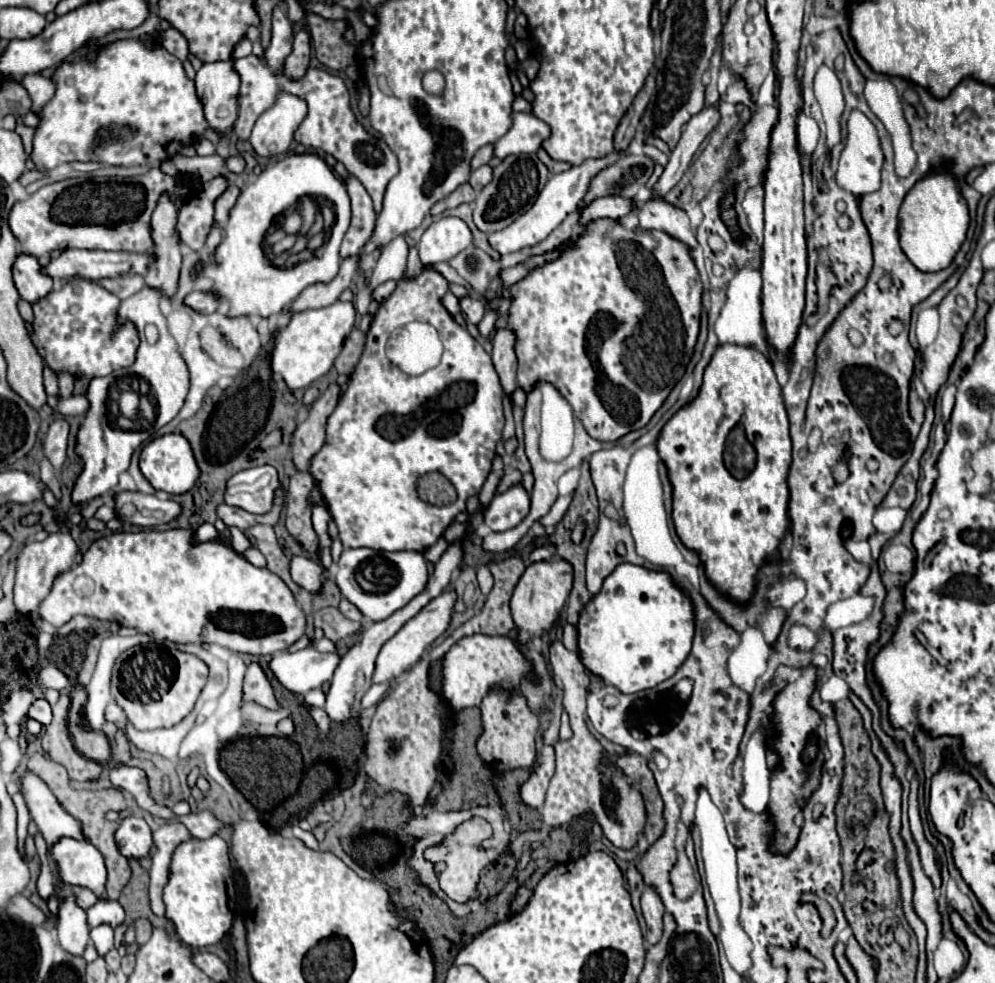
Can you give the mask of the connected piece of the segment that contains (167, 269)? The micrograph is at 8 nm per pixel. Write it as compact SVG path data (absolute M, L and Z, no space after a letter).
M167 192L161 194L157 208L151 216L151 240L153 240L153 264L149 264L145 282L161 290L165 296L173 296L177 290L177 278L181 268L181 240L177 234L177 216L181 204Z

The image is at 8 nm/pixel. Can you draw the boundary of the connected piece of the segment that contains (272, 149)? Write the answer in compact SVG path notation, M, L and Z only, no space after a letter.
M279 94L277 104L265 110L251 132L251 146L257 156L271 158L289 150L293 132L307 114L307 104L291 94Z

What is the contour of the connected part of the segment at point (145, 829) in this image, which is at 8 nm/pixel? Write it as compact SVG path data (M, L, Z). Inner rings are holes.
M127 816L121 820L117 832L115 832L117 848L125 858L145 858L151 850L151 828L149 824L139 816Z

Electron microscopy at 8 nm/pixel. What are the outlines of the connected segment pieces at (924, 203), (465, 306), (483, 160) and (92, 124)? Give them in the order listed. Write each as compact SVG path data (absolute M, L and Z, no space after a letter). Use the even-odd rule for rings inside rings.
M933 172L925 180L917 182L911 192L905 196L901 206L901 248L907 258L921 272L935 272L951 264L959 246L965 240L965 232L969 226L969 210L959 194L957 182L943 174Z
M463 296L463 298L459 298L459 306L461 306L461 312L469 318L469 322L473 322L473 324L481 322L481 318L485 314L485 306L481 300L471 298L471 296Z
M489 144L489 146L483 146L483 148L477 150L477 154L473 156L473 160L471 160L471 170L477 170L479 166L487 164L491 158L493 158L493 146L491 146L491 144Z
M127 38L107 44L93 62L65 62L55 72L57 92L47 102L39 116L39 126L33 138L31 160L37 170L49 172L65 162L103 162L117 166L159 166L189 144L195 136L209 128L203 116L203 106L195 94L195 84L185 76L181 62L165 48L147 48L143 42Z

